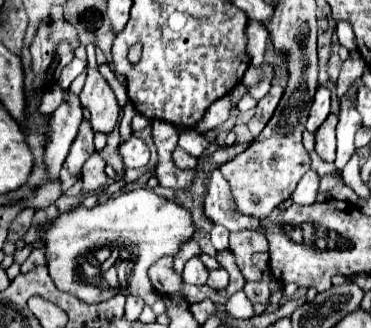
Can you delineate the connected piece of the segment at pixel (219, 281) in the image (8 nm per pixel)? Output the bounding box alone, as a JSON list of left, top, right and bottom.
[207,268,229,290]

